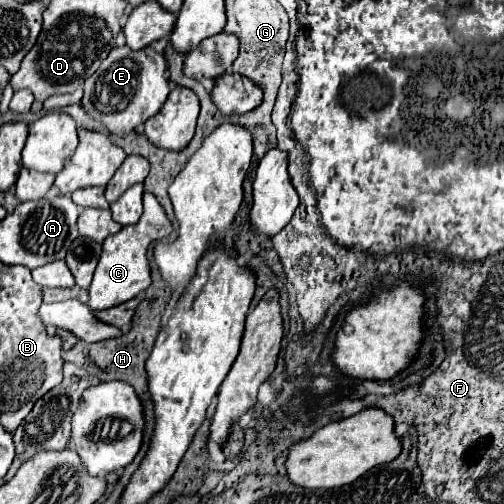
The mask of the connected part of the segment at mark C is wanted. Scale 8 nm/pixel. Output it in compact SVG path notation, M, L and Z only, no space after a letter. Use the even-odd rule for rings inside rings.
M146 192L144 194L144 214L140 216L140 220L132 226L124 226L118 234L108 236L102 244L102 256L96 266L92 284L88 288L90 310L106 310L106 308L118 306L118 304L128 302L128 300L136 298L138 294L142 294L150 286L150 266L148 266L148 258L146 258L148 246L152 242L168 236L170 232L172 232L172 224L166 218L164 208L156 200L156 196Z

